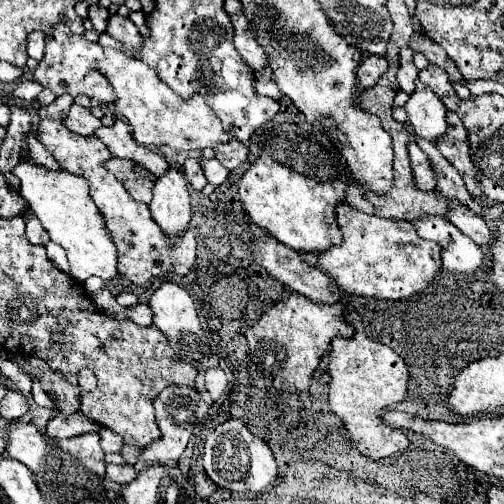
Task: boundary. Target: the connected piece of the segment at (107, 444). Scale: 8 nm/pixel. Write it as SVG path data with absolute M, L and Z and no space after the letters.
M102 428L100 440L102 440L102 450L104 450L105 453L119 453L124 444L120 435L107 428Z

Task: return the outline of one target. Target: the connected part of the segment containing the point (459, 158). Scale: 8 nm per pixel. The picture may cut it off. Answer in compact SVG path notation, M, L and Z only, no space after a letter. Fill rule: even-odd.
M446 112L446 118L448 118L448 132L444 138L436 142L436 148L464 178L466 188L472 194L472 198L480 198L484 192L478 188L478 170L474 168L470 160L470 152L468 152L470 142L466 136L466 128L462 120L458 120L456 112Z

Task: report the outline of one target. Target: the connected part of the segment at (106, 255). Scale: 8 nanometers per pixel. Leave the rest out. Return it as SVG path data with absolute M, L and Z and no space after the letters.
M20 158L12 174L20 178L20 194L28 202L32 214L50 234L50 240L66 250L70 262L70 276L74 276L74 280L78 282L84 282L90 276L112 280L118 274L116 246L104 228L102 214L92 204L92 198L88 194L88 180L66 170L48 170L46 166L36 164L28 158Z

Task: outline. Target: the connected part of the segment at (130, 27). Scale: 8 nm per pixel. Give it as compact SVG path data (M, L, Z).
M112 14L108 18L106 32L126 46L126 54L134 54L142 46L142 38L138 34L138 28L130 22L130 18L124 18L120 14Z

